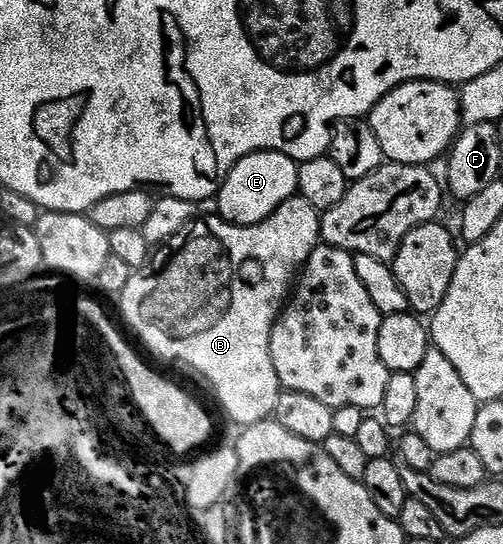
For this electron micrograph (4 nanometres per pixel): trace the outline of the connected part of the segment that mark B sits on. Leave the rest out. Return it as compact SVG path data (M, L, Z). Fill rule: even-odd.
M298 196L285 200L278 208L265 220L261 220L255 226L234 226L232 222L226 222L224 218L218 216L196 217L181 232L177 232L171 241L166 243L167 255L163 258L160 266L148 265L142 272L132 273L131 279L125 284L125 288L118 295L117 306L123 309L123 318L135 329L135 334L156 354L159 358L164 358L167 362L183 361L191 370L196 370L209 385L215 389L215 394L219 397L219 402L223 405L223 410L242 428L256 426L258 422L266 422L274 415L277 408L277 400L281 393L281 387L277 380L277 372L273 368L273 360L269 352L269 340L275 327L275 319L279 317L279 311L283 309L296 281L297 272L303 269L303 265L309 260L309 256L321 244L323 223L320 211L309 204L309 200Z

